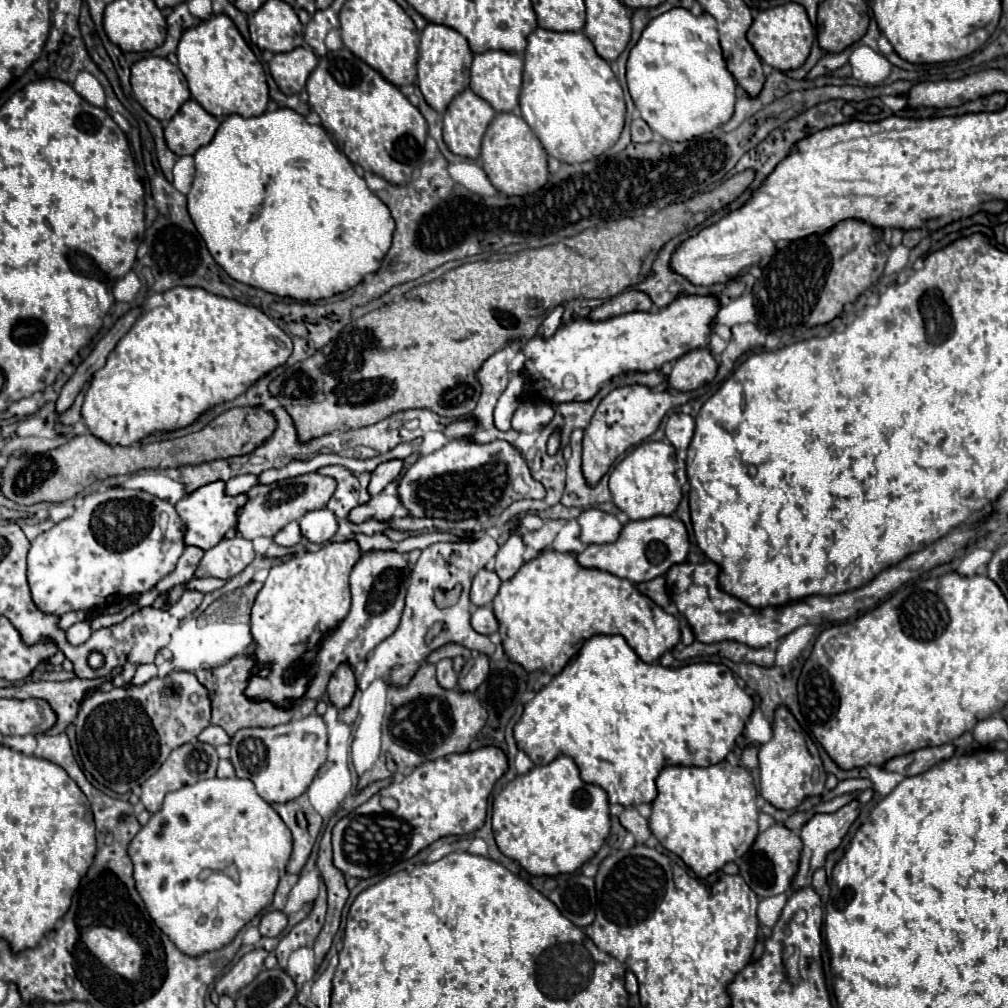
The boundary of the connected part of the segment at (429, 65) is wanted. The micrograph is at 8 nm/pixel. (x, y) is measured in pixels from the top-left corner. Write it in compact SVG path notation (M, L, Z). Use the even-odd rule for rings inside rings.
M428 24L420 38L420 58L418 58L418 88L424 96L424 100L440 114L446 112L448 104L468 88L470 84L470 64L472 64L472 52L468 48L468 42L462 34L454 32L452 28Z

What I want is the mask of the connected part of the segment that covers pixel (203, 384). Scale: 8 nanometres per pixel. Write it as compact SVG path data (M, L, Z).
M172 288L172 290L164 292L164 304L162 306L158 306L154 310L148 310L146 314L142 314L136 320L136 324L128 330L128 334L110 352L110 356L106 360L106 366L100 368L92 376L92 382L88 386L88 392L86 392L84 404L82 404L82 418L84 418L84 424L88 426L88 430L96 438L100 438L102 442L106 442L110 446L132 446L134 442L138 442L138 440L154 434L154 432L172 432L172 430L180 430L180 428L186 428L186 426L194 424L210 408L242 396L262 376L272 372L276 366L282 366L290 358L290 354L292 354L292 340L262 310L258 310L254 306L244 306L244 304L240 304L236 300L214 296L214 294L210 294L210 292L206 292L202 288Z

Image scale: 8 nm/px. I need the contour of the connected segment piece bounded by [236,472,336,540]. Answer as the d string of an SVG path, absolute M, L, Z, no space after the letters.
M318 472L280 480L280 482L268 484L268 486L254 486L252 490L246 492L248 502L242 508L238 508L236 530L246 540L254 540L258 536L270 536L272 538L280 528L284 528L290 522L300 520L306 512L324 508L326 502L330 500L330 496L334 494L334 490L336 490L334 480L330 480L328 476L322 476Z

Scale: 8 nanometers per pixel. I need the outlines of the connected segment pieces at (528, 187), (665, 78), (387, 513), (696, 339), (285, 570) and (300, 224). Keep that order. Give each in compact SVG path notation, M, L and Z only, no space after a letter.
M496 114L492 124L488 126L484 140L480 162L490 182L498 192L506 196L528 196L538 192L548 182L548 156L542 148L538 136L528 128L528 124L516 114Z
M672 8L670 12L654 18L644 28L638 44L630 50L626 68L628 68L626 70L628 90L636 108L640 110L648 126L670 142L686 142L706 132L712 132L720 124L728 122L734 112L736 82L734 76L726 70L722 50L718 44L716 24L708 14L692 16L684 8Z
M372 496L366 504L358 504L350 510L348 522L362 524L366 520L390 520L398 508L398 496Z
M678 296L674 304L658 310L656 314L650 312L630 312L622 316L614 316L610 320L602 322L590 322L586 318L576 318L568 320L558 328L558 332L550 340L542 340L540 336L534 336L528 340L522 350L526 354L526 374L532 380L534 392L538 392L542 384L542 398L550 404L560 404L560 402L570 402L570 400L590 400L610 378L630 372L630 370L640 370L640 372L652 372L662 368L668 362L674 362L688 354L694 348L708 346L710 336L714 334L714 318L718 310L722 308L718 296Z
M346 540L346 542L328 542L316 552L304 552L302 556L292 556L288 562L278 564L270 570L260 594L256 596L254 608L252 608L252 636L258 644L256 648L256 660L262 664L270 662L272 670L266 680L254 678L250 680L250 688L246 688L246 696L254 700L274 700L274 704L286 704L286 700L298 700L302 698L310 678L314 676L314 658L318 652L318 642L322 636L332 630L338 622L342 622L348 614L348 604L350 604L350 584L348 576L356 562L360 560L362 550L356 540Z
M280 108L276 112L264 112L262 116L254 116L254 118L242 118L238 114L228 116L220 124L214 140L208 146L202 146L194 154L194 160L196 160L196 174L194 174L192 190L188 194L190 218L196 226L196 230L200 232L200 236L204 238L214 260L230 274L230 278L234 278L242 284L260 288L260 290L276 294L280 298L290 296L296 302L314 304L316 300L324 300L324 298L342 294L342 292L358 286L368 274L374 274L380 268L384 254L392 246L392 234L394 234L396 226L394 226L394 218L392 218L390 210L386 208L386 204L368 188L364 178L360 178L356 174L352 162L334 146L334 142L326 134L326 130L322 126L308 124L304 120L304 116L300 116L298 112L294 112L290 108Z

